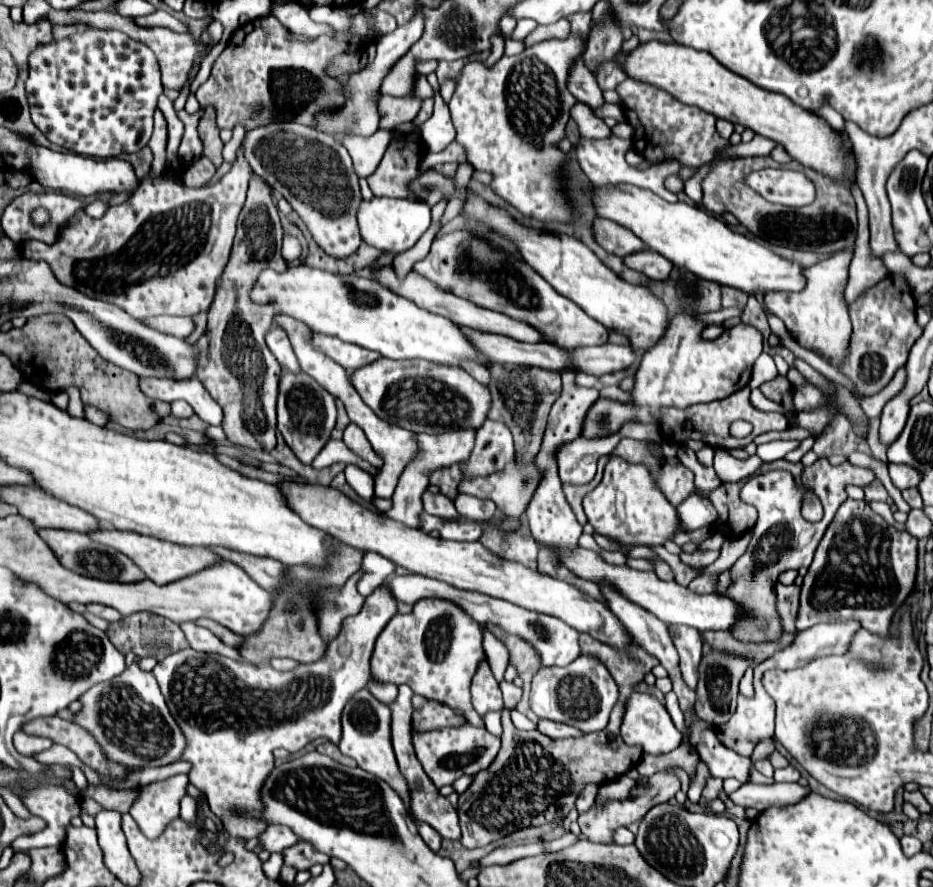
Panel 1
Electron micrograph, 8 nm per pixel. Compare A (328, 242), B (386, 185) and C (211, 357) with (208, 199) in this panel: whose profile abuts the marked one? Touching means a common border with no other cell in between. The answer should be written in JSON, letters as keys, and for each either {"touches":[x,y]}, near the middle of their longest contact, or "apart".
{"A":{"touches":[246,162]},"B":"apart","C":{"touches":[232,243]}}

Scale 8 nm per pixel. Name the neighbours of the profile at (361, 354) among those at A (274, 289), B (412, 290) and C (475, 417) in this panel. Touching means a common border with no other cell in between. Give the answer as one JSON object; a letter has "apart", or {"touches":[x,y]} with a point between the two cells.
{"A":{"touches":[347,341]},"B":"apart","C":{"touches":[363,365]}}

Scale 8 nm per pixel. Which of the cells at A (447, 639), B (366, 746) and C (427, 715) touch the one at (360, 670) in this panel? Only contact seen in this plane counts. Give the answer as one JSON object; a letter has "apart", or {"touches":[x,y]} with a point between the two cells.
{"A":{"touches":[374,645]},"B":{"touches":[342,712]},"C":"apart"}

